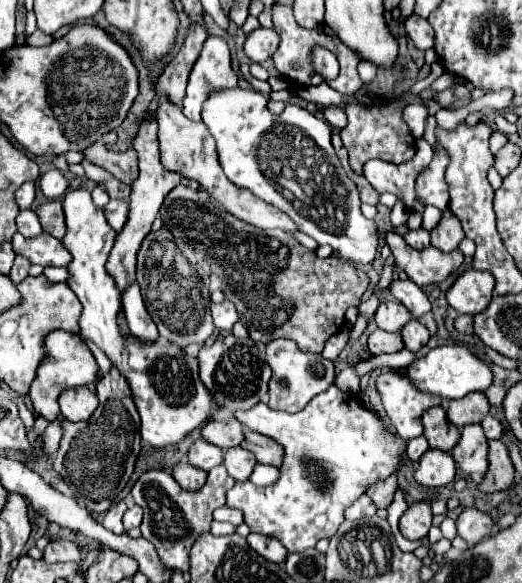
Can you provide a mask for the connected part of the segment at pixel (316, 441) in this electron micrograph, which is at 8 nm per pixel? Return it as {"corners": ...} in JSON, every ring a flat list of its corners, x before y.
{"corners":[[335,384,313,398,305,406,305,410,297,414,271,410,267,404,259,402,253,410,235,412,235,418,241,420,241,424,249,430,271,436,283,446,285,454,283,464,279,466,281,476,275,484,256,486,250,480,235,482,235,486,227,492,227,506,243,510,245,522,251,526,251,532,279,538,279,542,289,552,303,552,307,548,313,548,321,538,331,538,345,520,345,508,351,506,361,494,365,494,371,484,387,480,403,466,405,440,397,432,393,432,379,414,361,406,355,394,345,394]]}

